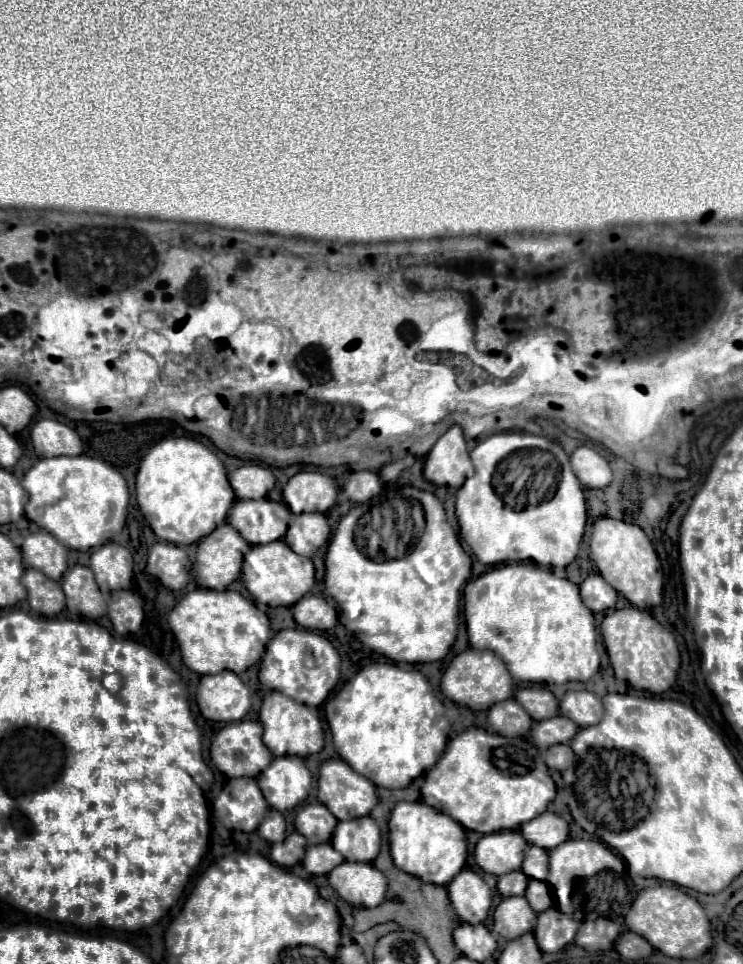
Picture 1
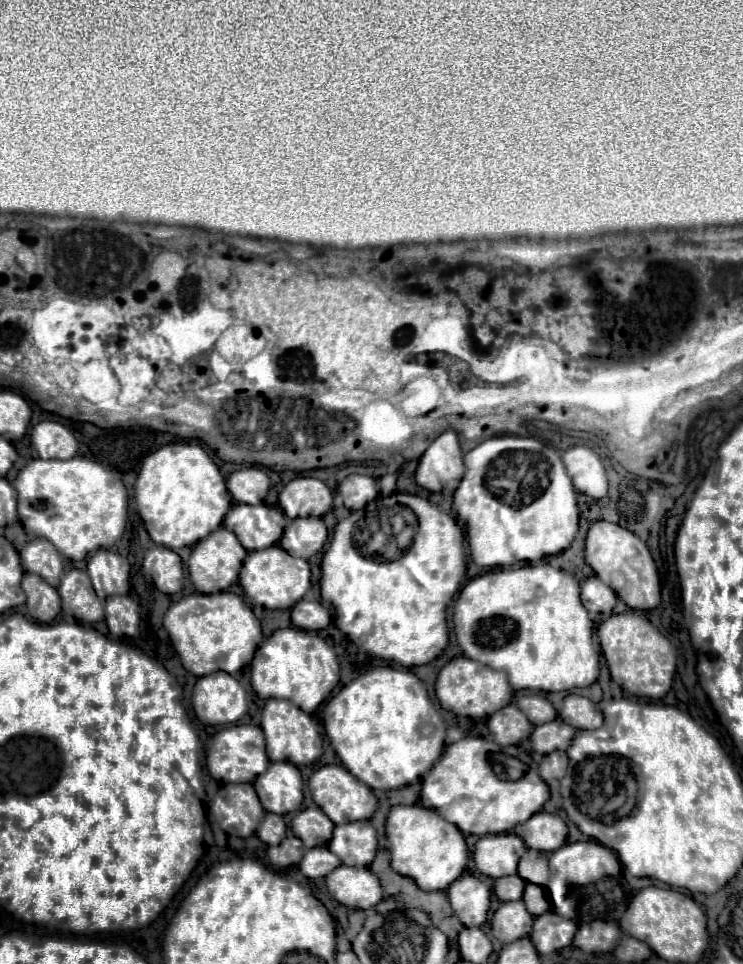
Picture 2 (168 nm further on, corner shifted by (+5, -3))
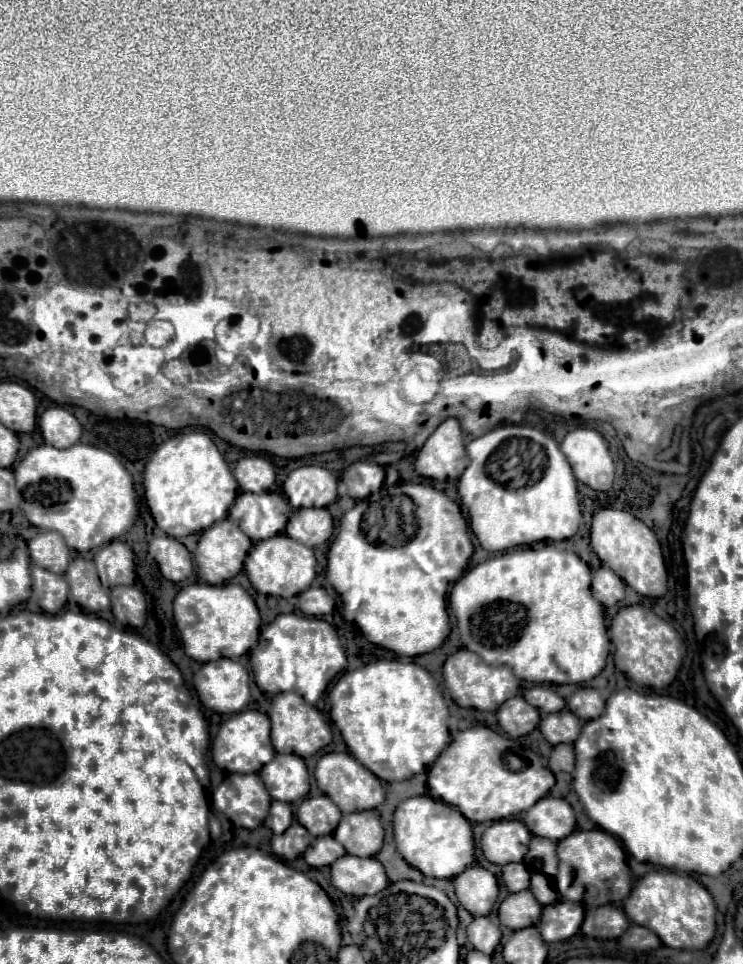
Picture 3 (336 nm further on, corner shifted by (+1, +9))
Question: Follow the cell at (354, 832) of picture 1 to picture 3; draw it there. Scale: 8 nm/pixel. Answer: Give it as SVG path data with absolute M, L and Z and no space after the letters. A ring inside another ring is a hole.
M377 810L345 814L333 834L347 850L347 854L369 858L383 846L383 826Z

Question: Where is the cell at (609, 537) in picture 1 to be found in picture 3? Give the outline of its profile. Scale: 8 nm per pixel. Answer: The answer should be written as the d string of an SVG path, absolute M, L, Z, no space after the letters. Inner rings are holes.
M601 508L593 516L591 548L599 560L617 572L637 594L661 598L667 592L667 570L655 532L627 509Z

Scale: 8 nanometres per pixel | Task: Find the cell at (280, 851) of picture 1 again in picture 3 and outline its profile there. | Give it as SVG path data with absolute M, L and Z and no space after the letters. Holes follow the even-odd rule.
M293 822L281 836L277 836L273 840L273 852L279 858L295 860L297 856L301 856L307 850L307 846L311 842L313 842L313 836L299 822Z

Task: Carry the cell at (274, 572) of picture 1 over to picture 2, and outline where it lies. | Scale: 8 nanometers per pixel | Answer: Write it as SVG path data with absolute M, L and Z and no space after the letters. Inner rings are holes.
M269 546L265 550L249 552L239 573L239 584L253 604L269 610L285 610L297 604L311 586L309 564L303 558L289 556L281 546Z

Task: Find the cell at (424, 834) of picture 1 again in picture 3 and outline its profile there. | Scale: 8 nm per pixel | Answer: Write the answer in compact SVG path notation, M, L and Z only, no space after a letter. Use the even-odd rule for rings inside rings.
M415 796L403 800L393 814L393 830L399 854L425 876L455 878L475 858L473 832L469 820L465 820L465 816L457 812L457 808L439 802L431 796Z

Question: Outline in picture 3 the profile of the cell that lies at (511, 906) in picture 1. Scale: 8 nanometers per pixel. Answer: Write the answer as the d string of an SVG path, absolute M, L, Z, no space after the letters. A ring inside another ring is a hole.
M529 890L509 894L499 906L499 920L503 926L511 930L521 930L527 926L535 926L541 918L543 906L537 904L535 896Z

